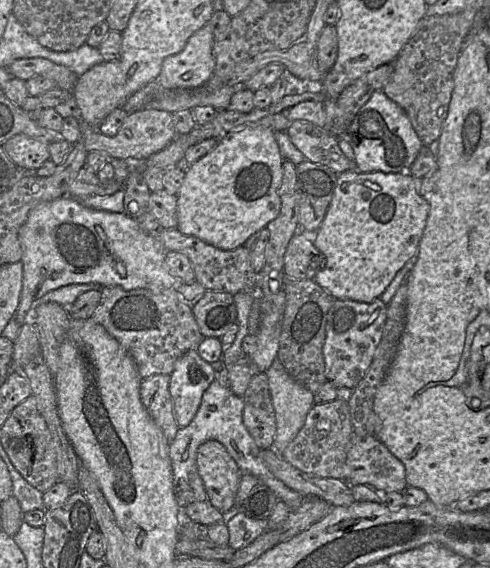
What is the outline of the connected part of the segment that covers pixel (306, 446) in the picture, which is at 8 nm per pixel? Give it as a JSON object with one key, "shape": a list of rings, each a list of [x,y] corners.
{"shape":[[[336,399],[325,404],[314,404],[303,427],[280,456],[304,473],[345,481],[345,464],[352,436],[353,427],[346,401]]]}

